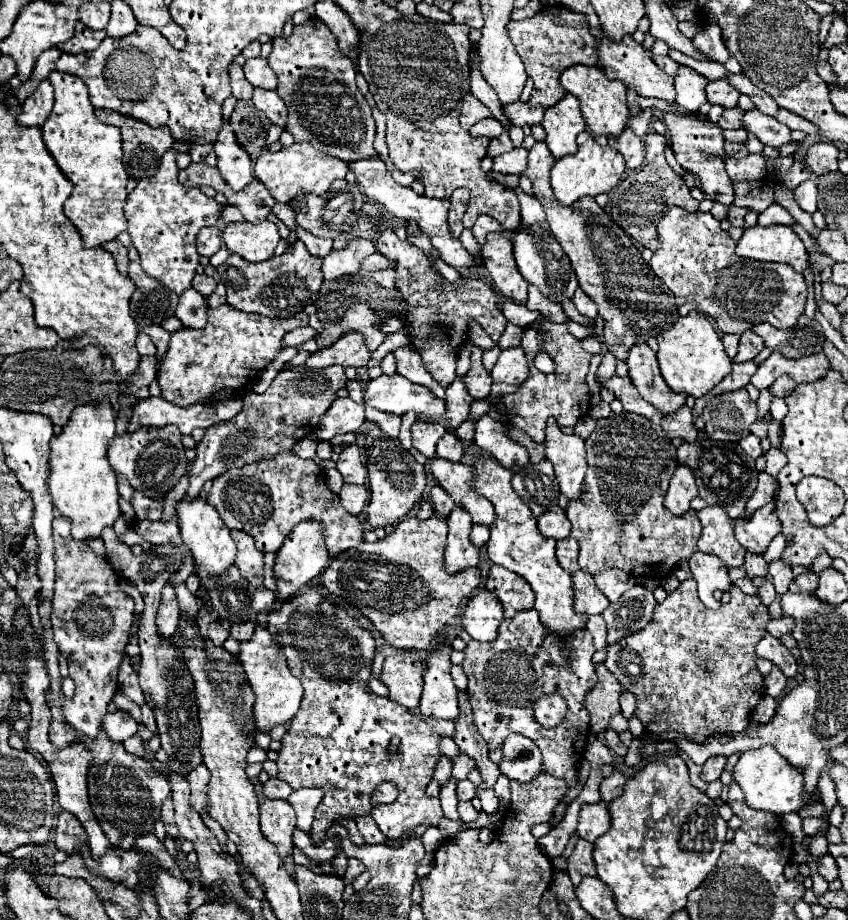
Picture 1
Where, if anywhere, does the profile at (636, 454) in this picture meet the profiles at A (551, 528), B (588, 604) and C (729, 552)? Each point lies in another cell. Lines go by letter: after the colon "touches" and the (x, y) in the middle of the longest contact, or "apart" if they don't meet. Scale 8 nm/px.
A: touches (570, 522)
B: touches (587, 572)
C: touches (700, 530)

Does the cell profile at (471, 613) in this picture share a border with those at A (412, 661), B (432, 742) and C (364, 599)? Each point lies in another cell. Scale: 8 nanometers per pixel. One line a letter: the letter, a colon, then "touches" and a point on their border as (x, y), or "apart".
A: apart
B: apart
C: touches (470, 596)

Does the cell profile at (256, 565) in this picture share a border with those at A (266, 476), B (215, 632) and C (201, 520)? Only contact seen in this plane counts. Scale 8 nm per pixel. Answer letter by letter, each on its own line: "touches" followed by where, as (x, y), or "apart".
A: touches (250, 535)
B: apart
C: touches (235, 545)

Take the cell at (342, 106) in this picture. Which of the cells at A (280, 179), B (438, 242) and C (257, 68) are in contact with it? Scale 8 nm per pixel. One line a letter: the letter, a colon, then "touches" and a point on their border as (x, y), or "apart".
A: touches (322, 151)
B: touches (362, 159)
C: touches (274, 73)

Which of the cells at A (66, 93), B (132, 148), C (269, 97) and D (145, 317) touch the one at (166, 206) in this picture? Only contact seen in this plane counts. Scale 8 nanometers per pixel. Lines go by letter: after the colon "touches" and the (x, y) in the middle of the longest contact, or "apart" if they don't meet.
A: touches (123, 212)
B: touches (158, 166)
C: apart
D: touches (157, 279)

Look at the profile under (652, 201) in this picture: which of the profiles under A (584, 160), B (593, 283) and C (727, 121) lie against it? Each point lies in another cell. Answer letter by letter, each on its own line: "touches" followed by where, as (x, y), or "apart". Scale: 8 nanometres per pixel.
A: touches (618, 182)
B: touches (619, 226)
C: apart

